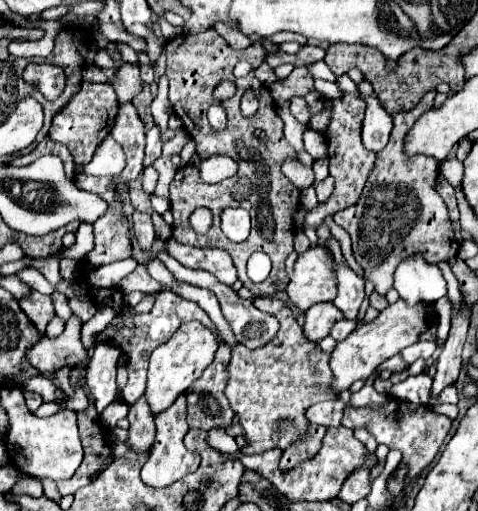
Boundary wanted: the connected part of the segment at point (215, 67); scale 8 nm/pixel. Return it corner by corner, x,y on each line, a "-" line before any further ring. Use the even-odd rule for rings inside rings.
209,29
205,33
195,33
195,35
181,33
175,39
167,41
165,57
167,57
169,101
171,101
173,111
183,119
185,131
189,131
189,135
193,137
197,155
201,159
207,159
209,155
223,153
239,163
237,175
233,175
221,183
215,183
215,185
203,183
199,177
199,169
193,165
187,165
177,171
177,175
171,181
171,197
169,197
171,213
175,217
173,237
177,241
193,245
193,247
219,247
219,249
229,251
229,255
233,257
235,269
239,273
239,279
255,297
267,297
277,291
283,291
285,285
289,283
289,277
285,271
285,259
293,251
293,233
295,233
293,211
299,205
301,191
281,173
281,163
287,157
295,157
295,151
283,137
283,121
277,115
275,103
269,95
269,89
255,77
255,69
267,57
265,47
257,41
251,47
237,51
237,49
231,49
215,29
-
241,59
253,63
253,71
247,75
247,79
233,77
233,67
-
223,79
233,81
237,87
237,93
223,103
227,109
227,127
223,131
215,131
207,121
207,109
215,103
213,91
-
247,87
251,87
255,91
255,95
261,103
253,117
245,117
239,107
239,99
-
197,207
207,207
213,213
213,225
207,233
197,233
189,225
189,215
-
225,207
243,207
251,213
251,235
243,243
231,243
221,233
219,213
-
255,251
265,251
273,261
273,271
263,283
253,283
245,273
247,259

